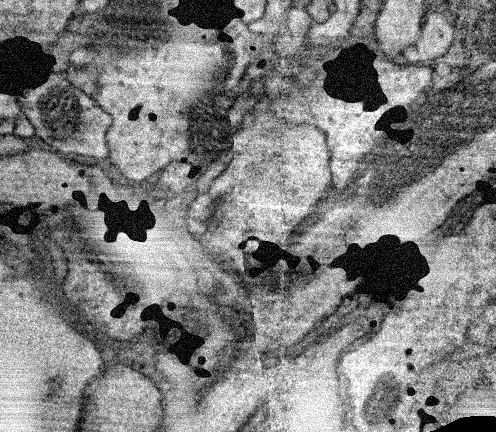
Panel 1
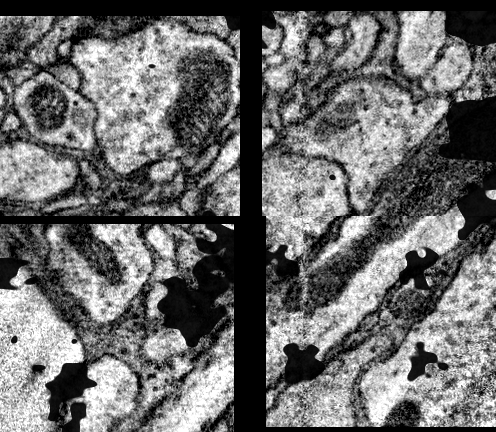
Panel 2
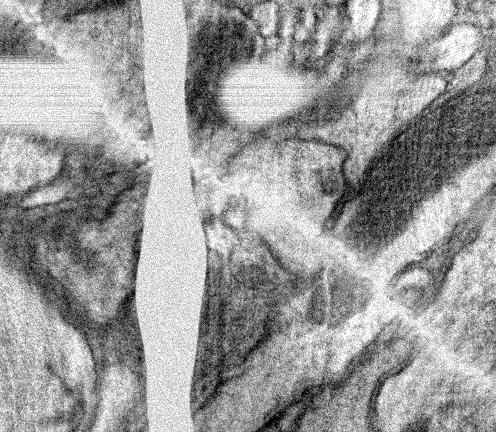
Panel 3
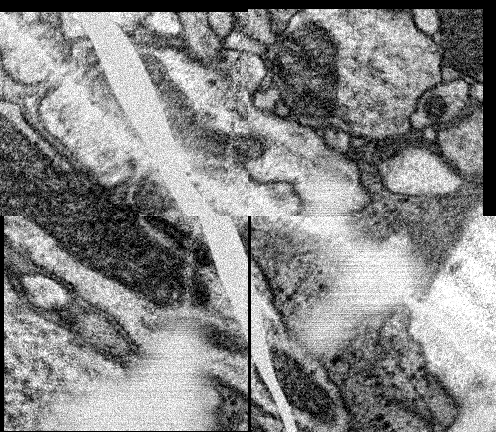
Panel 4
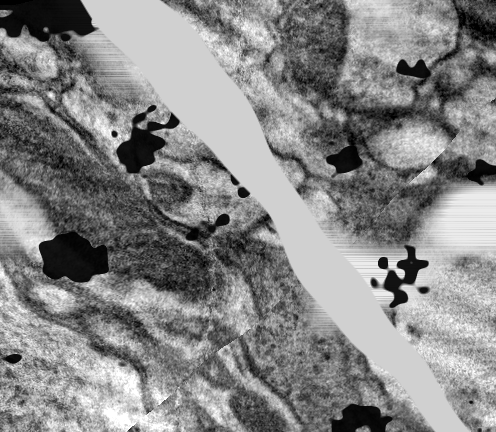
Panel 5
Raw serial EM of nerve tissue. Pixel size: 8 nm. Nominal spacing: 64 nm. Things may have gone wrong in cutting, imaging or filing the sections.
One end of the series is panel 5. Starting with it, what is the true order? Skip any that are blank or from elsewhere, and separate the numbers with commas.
5, 4, 3, 2, 1

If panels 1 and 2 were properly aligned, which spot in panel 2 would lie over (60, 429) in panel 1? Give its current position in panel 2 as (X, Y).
(41, 415)

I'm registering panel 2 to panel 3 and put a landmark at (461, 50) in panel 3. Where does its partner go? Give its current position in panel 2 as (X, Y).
(457, 70)

